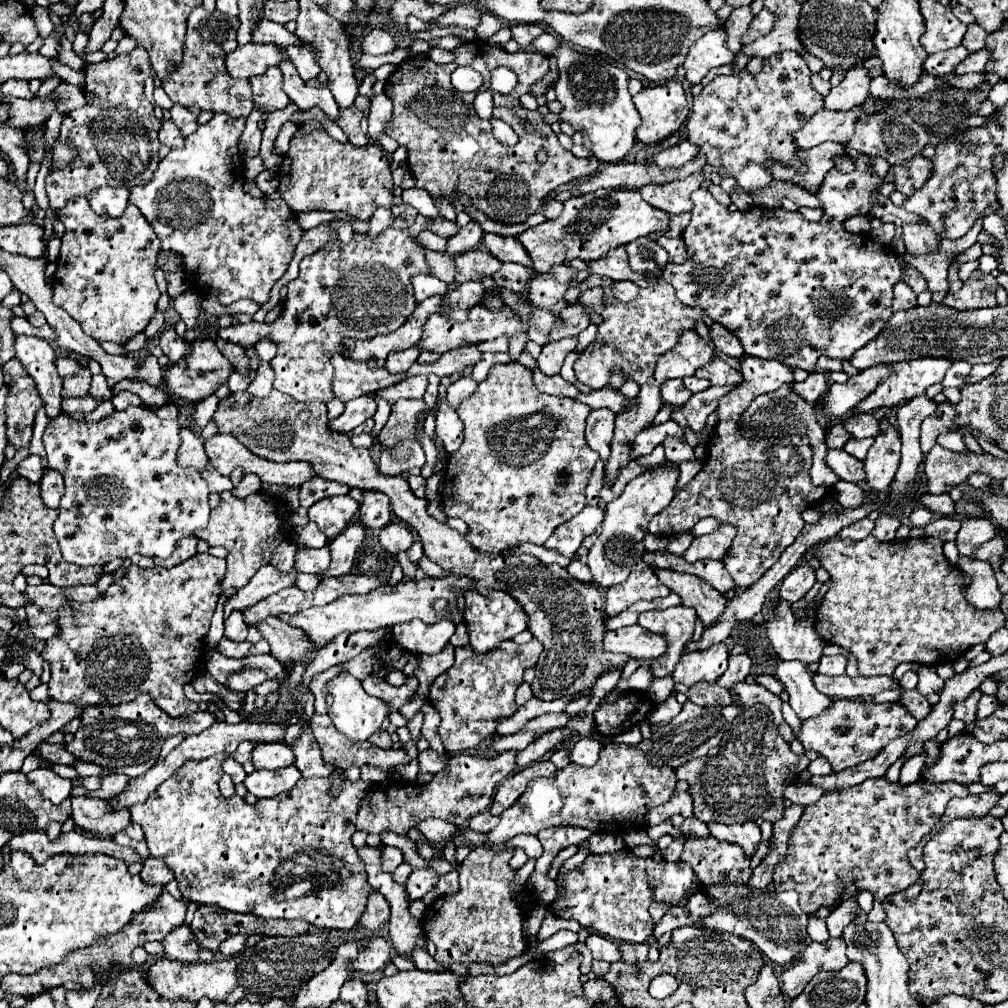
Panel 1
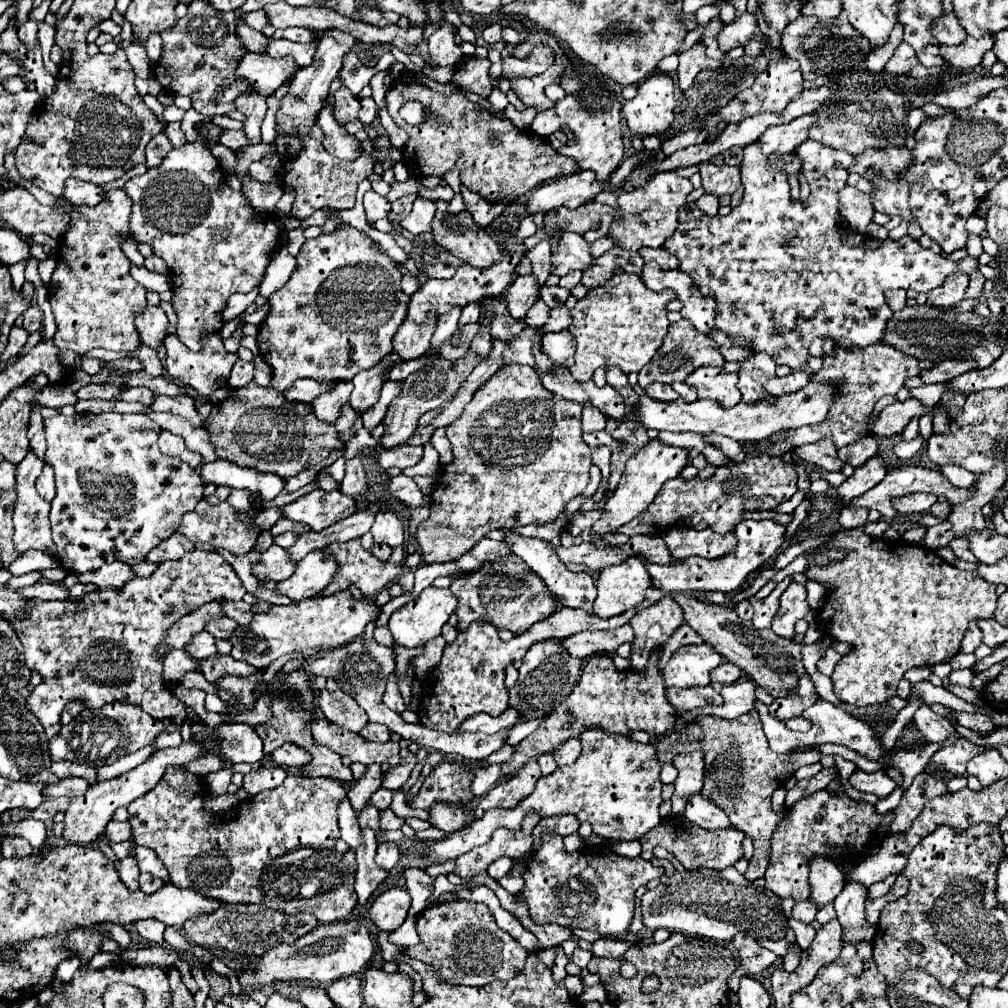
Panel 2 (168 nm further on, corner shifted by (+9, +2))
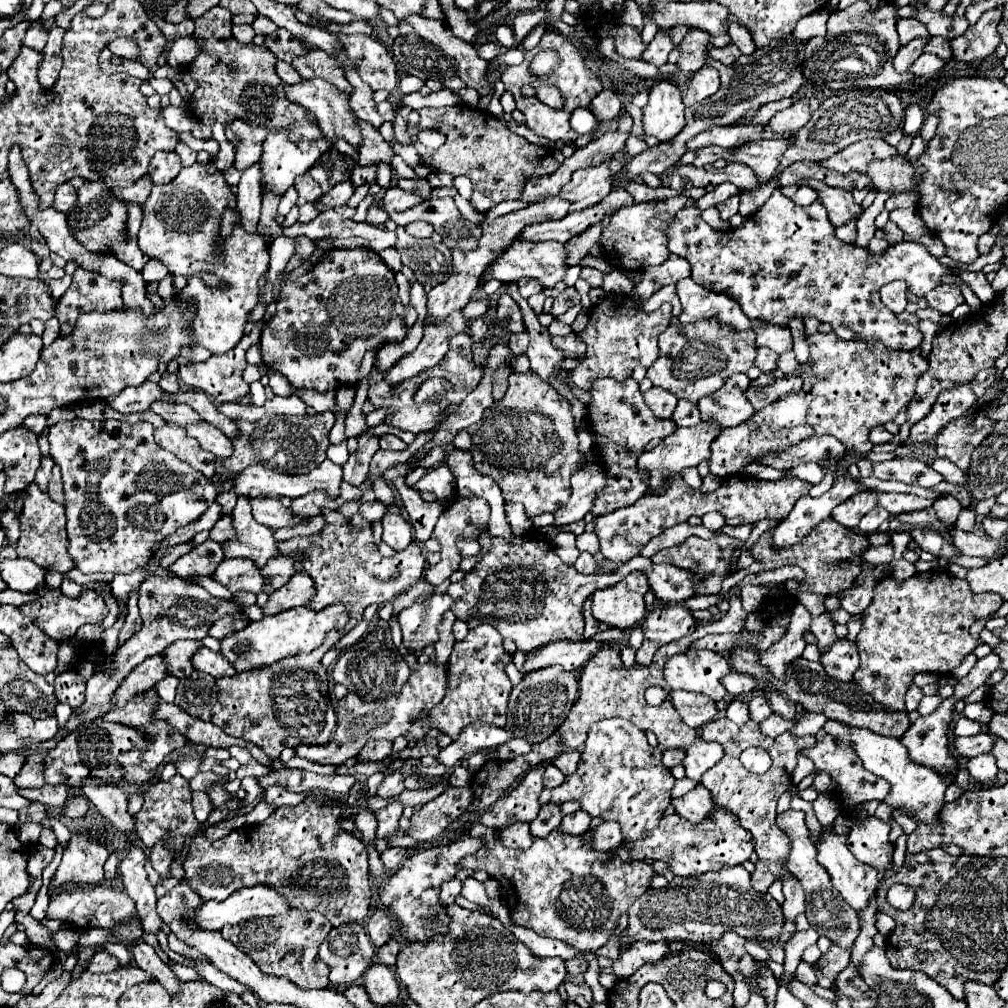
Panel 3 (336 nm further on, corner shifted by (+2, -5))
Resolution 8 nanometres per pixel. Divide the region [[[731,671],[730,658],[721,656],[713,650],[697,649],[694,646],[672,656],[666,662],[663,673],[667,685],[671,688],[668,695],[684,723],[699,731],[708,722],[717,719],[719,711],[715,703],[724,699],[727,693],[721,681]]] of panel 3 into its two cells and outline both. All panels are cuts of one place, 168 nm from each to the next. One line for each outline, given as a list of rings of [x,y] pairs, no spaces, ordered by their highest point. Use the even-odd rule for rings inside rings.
[[[694,646],[672,656],[663,669],[664,678],[671,691],[704,694],[715,703],[726,696],[727,690],[721,681],[731,671],[730,658],[713,650],[697,649]]]
[[[673,690],[668,695],[684,723],[696,731],[719,716],[714,700],[704,694]]]

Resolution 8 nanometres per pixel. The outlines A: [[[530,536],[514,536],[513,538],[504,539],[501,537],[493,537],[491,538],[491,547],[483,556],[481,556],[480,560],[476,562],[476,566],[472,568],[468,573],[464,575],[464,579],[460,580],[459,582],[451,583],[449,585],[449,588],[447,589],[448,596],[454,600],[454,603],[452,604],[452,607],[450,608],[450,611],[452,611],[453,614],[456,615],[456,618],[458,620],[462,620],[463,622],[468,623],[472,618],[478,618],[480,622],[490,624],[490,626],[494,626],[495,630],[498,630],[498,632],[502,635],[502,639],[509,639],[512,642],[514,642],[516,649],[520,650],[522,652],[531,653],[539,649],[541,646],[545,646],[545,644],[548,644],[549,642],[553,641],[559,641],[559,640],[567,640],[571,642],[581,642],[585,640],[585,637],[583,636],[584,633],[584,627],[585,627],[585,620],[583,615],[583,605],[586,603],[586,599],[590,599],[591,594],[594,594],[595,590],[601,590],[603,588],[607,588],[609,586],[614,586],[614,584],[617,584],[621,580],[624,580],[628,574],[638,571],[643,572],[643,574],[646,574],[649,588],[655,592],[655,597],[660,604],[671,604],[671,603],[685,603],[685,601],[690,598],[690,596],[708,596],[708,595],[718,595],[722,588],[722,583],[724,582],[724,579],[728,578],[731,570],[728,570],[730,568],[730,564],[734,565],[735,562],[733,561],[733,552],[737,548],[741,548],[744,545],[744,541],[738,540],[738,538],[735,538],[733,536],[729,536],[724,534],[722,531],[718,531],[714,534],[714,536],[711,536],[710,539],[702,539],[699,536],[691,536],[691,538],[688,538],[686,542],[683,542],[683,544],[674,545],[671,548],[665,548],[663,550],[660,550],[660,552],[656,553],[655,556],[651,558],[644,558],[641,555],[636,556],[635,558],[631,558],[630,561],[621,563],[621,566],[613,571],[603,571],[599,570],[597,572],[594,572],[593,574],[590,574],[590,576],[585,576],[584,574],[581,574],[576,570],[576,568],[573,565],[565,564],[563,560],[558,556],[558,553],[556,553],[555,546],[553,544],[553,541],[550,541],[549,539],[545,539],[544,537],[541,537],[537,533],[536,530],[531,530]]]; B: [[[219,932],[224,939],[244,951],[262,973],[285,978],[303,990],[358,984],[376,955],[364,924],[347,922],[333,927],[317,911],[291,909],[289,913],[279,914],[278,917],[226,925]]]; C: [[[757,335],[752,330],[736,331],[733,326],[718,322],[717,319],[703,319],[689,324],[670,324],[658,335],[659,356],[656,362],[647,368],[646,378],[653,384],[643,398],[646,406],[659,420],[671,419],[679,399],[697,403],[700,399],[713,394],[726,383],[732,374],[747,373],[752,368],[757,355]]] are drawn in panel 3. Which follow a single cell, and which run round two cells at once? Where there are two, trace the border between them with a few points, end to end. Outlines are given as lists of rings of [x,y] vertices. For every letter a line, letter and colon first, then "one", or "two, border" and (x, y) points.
A: two, border (652, 559), (653, 562), (670, 563), (690, 572), (697, 580), (695, 583), (696, 594)
B: two, border (332, 926), (317, 951), (318, 956), (329, 968), (328, 979), (332, 985)
C: two, border (654, 387), (667, 389), (678, 399)

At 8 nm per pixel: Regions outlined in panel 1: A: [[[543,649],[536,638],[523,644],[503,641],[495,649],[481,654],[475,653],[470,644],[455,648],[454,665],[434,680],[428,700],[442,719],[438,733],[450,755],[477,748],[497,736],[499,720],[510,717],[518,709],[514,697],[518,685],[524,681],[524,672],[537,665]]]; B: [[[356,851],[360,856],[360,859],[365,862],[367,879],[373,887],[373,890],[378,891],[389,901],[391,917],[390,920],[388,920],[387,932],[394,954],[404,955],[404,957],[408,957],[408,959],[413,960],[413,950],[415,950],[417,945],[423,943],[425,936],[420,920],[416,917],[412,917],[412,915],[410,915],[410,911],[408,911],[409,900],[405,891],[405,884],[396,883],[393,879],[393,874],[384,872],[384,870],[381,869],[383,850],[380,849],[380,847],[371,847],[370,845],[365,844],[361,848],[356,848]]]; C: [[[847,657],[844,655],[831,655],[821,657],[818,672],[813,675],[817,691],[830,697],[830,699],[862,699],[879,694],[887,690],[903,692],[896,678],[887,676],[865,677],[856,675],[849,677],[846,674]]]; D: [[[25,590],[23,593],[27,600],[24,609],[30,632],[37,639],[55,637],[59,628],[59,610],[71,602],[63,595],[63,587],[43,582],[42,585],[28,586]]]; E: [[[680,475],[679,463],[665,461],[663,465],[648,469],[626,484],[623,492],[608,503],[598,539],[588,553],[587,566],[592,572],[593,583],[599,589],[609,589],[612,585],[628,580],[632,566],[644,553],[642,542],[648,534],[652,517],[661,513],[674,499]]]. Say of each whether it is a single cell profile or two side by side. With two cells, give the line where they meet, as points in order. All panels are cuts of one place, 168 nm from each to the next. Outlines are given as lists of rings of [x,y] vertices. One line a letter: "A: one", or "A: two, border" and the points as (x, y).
A: one
B: one
C: two, border (845, 672), (839, 675), (817, 673)
D: one
E: one

